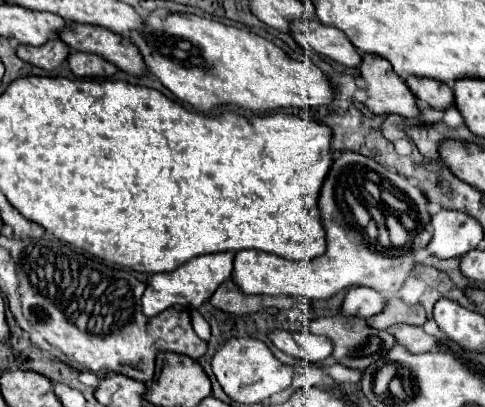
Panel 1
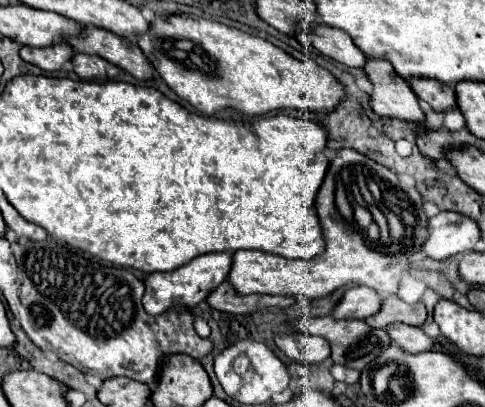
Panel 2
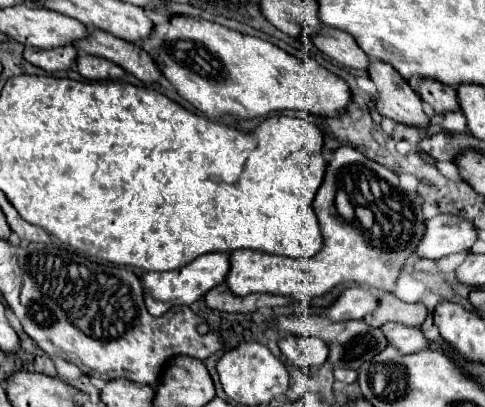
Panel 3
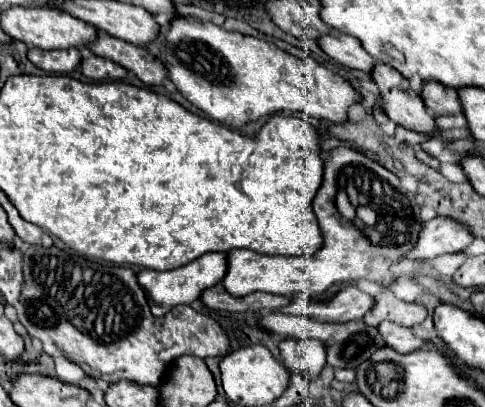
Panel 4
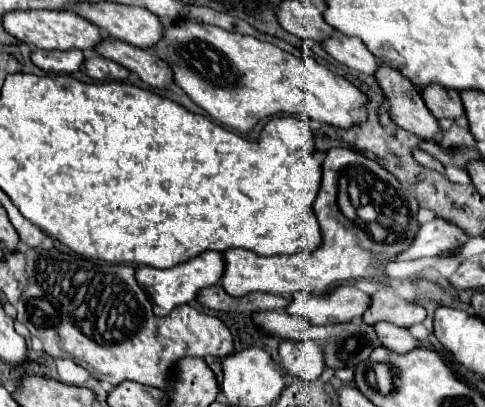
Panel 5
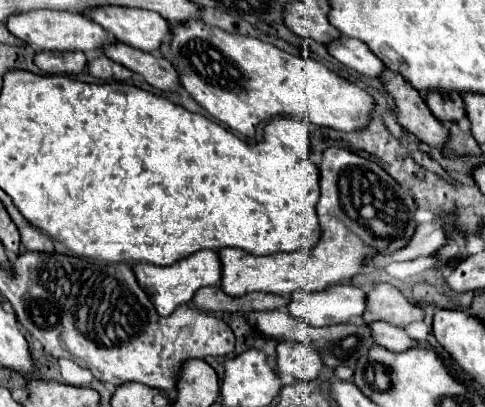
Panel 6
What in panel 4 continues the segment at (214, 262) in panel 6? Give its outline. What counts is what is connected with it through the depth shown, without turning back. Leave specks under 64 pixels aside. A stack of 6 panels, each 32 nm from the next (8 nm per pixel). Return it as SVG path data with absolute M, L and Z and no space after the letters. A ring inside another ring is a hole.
M208 252L198 256L196 260L180 266L180 268L172 268L172 270L164 270L164 272L156 272L156 270L140 270L138 272L138 282L144 288L152 314L154 316L164 316L170 308L178 306L178 304L190 304L196 298L200 298L202 290L218 284L226 274L226 254L222 252Z

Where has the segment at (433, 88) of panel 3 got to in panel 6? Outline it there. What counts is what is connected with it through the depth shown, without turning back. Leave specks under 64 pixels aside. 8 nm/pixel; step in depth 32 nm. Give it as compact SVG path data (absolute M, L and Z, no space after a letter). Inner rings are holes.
M428 92L426 104L440 122L458 122L466 116L464 100L462 100L460 94L456 94L456 96L436 96L436 92Z

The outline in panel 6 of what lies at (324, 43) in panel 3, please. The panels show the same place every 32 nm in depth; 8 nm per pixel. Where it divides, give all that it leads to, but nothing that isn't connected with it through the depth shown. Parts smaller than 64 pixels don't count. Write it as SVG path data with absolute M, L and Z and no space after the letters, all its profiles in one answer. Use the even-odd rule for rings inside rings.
M340 36L336 44L328 44L328 52L344 66L368 76L368 78L380 78L384 72L384 62L366 48L364 42L356 38Z

